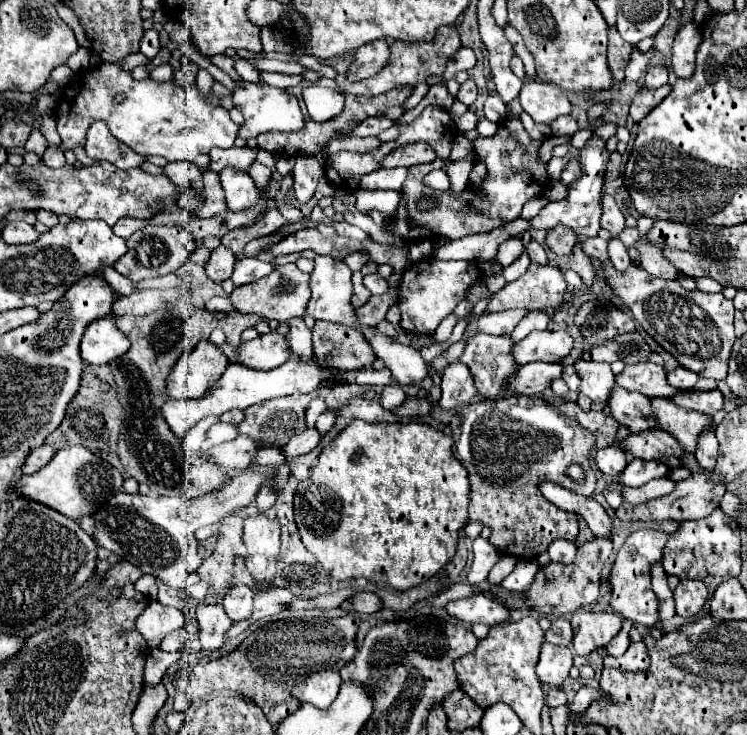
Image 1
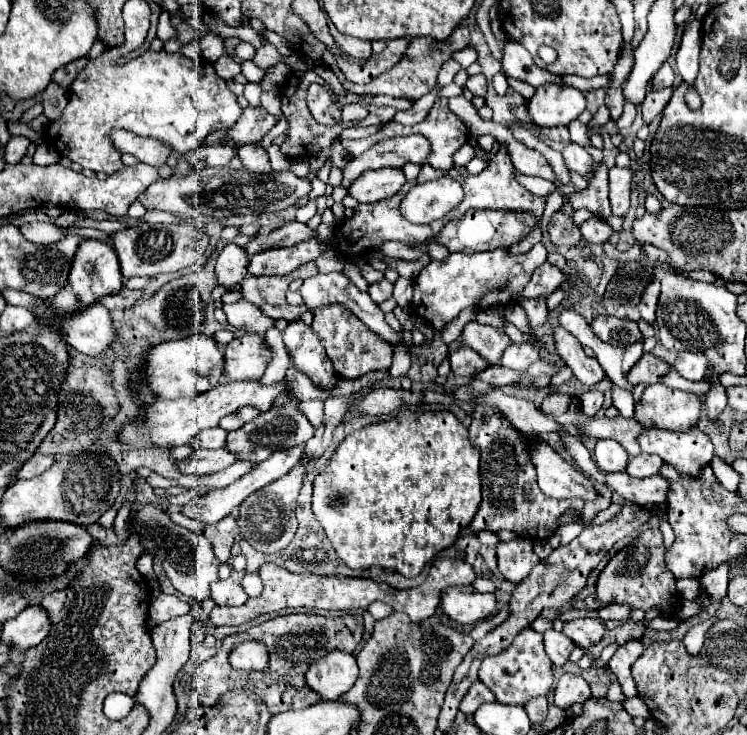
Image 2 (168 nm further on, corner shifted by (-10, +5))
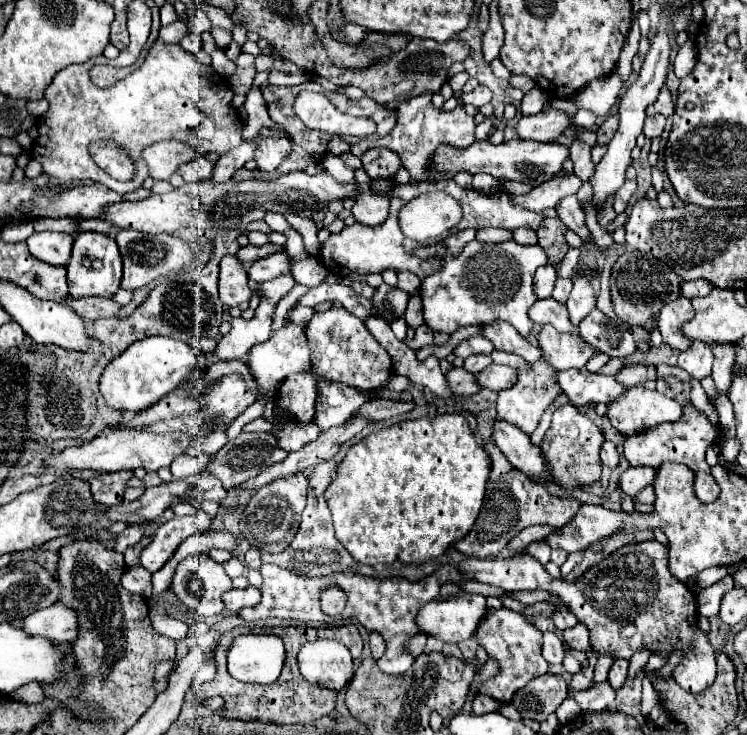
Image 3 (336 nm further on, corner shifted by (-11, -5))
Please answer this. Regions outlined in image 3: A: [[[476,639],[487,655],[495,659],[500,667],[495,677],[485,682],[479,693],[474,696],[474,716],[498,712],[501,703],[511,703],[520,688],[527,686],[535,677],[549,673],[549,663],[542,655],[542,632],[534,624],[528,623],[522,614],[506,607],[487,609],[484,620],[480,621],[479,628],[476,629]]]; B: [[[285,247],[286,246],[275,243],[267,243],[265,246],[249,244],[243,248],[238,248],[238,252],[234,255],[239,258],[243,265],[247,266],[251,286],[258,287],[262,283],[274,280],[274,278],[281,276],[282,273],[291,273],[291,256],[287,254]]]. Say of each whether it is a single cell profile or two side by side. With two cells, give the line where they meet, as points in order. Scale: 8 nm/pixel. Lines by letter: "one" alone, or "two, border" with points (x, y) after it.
A: two, border (479, 693), (482, 692), (490, 695), (500, 703)
B: two, border (284, 251), (266, 254), (247, 266)

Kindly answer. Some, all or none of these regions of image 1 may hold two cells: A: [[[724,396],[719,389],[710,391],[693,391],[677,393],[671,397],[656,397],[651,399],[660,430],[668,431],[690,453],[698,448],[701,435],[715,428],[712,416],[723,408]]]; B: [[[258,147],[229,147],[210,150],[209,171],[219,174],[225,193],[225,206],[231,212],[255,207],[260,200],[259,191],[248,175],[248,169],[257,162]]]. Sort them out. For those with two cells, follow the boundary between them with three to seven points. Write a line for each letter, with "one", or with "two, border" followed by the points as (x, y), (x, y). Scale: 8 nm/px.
A: two, border (666, 398), (677, 406), (699, 411), (710, 418)
B: two, border (246, 172), (244, 170), (227, 168), (223, 169), (219, 174)

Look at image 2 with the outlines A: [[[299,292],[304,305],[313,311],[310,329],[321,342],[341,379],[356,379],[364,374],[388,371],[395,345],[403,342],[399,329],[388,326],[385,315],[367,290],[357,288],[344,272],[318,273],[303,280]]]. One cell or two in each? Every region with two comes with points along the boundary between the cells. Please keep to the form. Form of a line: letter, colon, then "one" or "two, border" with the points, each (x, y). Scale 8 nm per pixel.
A: two, border (313, 311), (319, 306), (340, 302), (380, 337), (394, 345)

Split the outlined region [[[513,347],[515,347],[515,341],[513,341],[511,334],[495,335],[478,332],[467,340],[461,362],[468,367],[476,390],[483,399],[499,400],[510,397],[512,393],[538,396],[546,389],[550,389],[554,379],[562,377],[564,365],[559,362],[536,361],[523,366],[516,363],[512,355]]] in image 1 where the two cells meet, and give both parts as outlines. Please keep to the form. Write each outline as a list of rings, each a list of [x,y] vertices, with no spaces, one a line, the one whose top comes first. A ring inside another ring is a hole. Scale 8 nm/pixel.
[[[487,333],[474,334],[467,340],[465,351],[461,357],[461,362],[468,367],[474,379],[476,390],[483,399],[499,400],[510,397],[510,378],[516,376],[521,365],[516,363],[512,355],[512,348],[515,347],[511,334],[495,335]]]
[[[536,361],[521,366],[516,376],[510,378],[511,392],[518,395],[541,395],[546,389],[550,389],[552,381],[562,377],[564,365],[559,362],[546,363]]]

